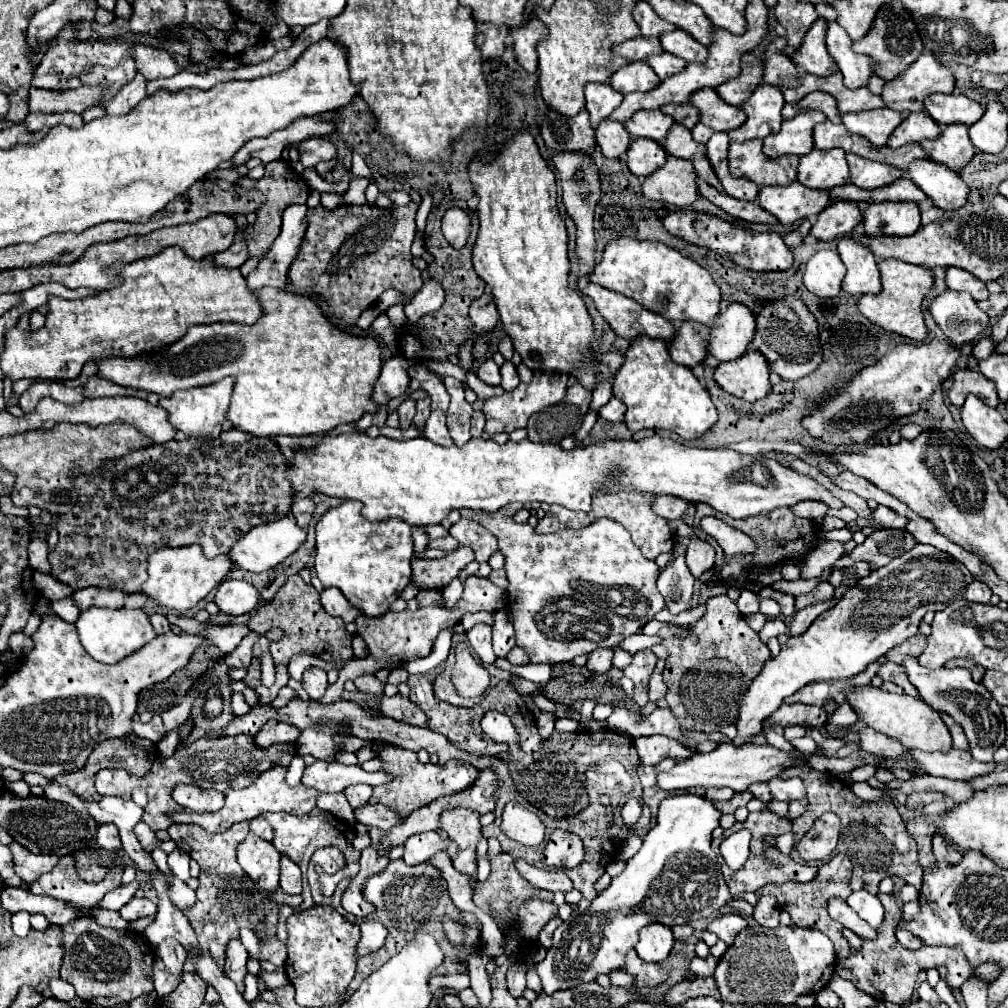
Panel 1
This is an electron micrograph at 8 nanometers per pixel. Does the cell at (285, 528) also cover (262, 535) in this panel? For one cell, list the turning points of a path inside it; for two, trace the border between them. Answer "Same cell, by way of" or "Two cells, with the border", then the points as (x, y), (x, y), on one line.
Same cell, by way of (273, 535)

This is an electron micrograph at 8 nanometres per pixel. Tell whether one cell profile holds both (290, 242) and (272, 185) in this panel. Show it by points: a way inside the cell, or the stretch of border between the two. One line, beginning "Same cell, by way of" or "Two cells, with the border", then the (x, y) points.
Two cells, with the border (261, 257), (269, 251), (269, 248), (275, 243), (277, 236), (281, 233), (283, 212), (291, 204), (306, 204)

